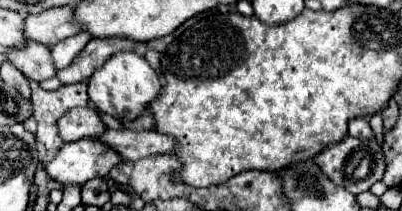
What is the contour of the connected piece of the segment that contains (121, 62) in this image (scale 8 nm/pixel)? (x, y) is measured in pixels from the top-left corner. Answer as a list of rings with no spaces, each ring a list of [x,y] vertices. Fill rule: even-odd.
[[[121,50],[113,54],[101,68],[93,72],[89,78],[89,100],[97,110],[111,114],[117,120],[133,120],[137,118],[145,106],[159,96],[161,82],[149,62],[133,50]]]

